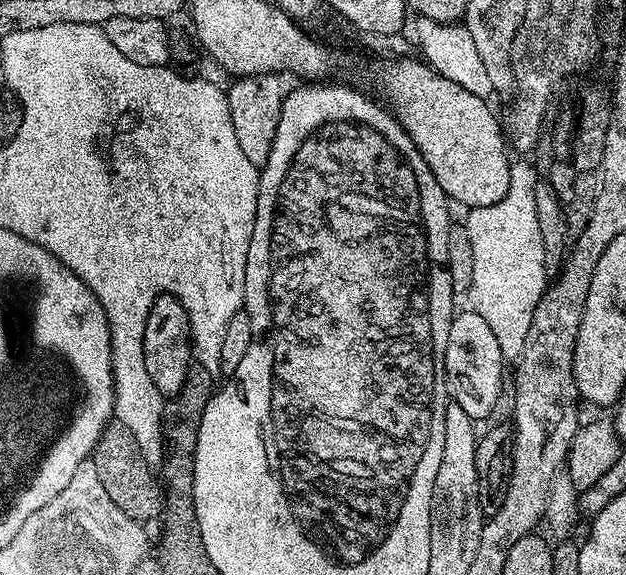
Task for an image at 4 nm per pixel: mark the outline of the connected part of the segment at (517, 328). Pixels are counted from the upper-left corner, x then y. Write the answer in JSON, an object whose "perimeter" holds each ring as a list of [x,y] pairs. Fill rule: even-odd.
{"perimeter":[[[513,162],[506,197],[498,205],[474,207],[467,212],[466,230],[474,249],[470,307],[490,325],[506,361],[519,359],[526,345],[526,333],[530,333],[534,309],[550,283],[544,264],[542,229],[538,229],[538,205],[534,205],[537,182],[538,176],[530,164]]]}

